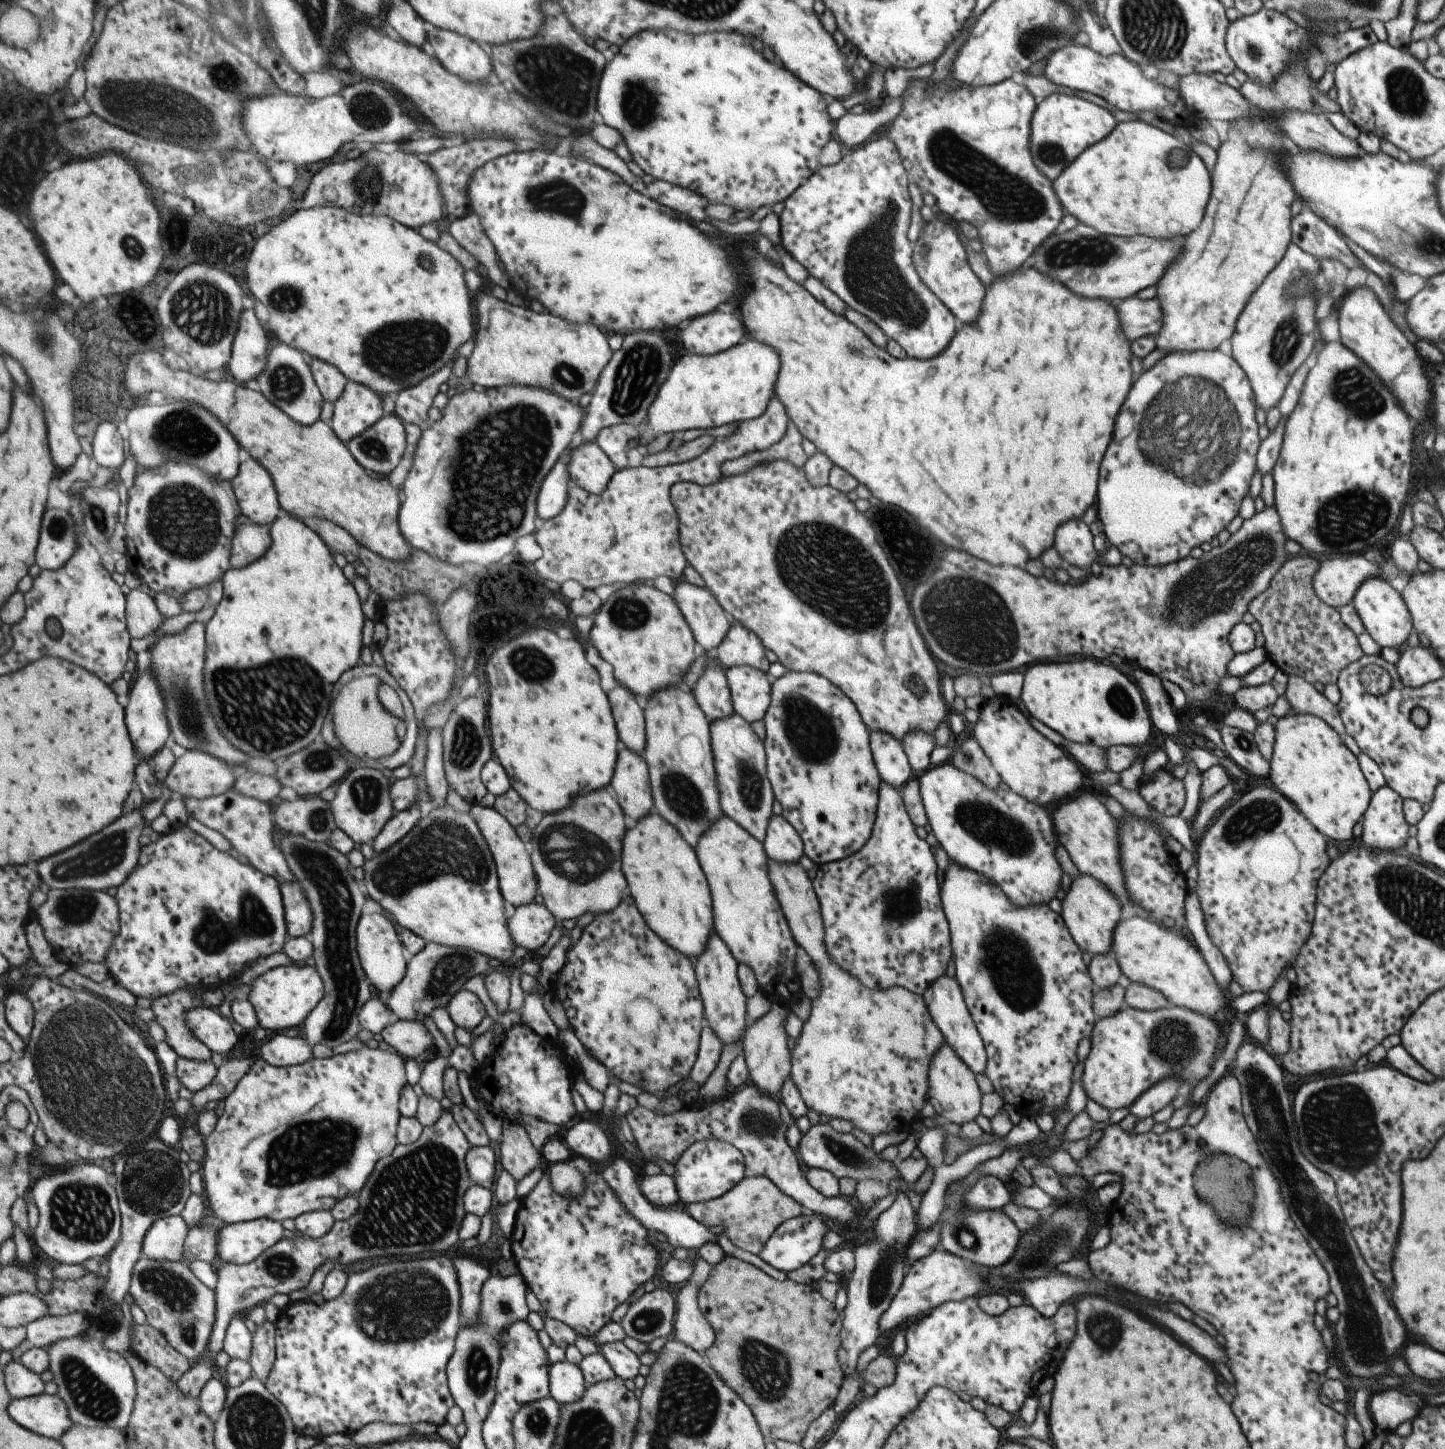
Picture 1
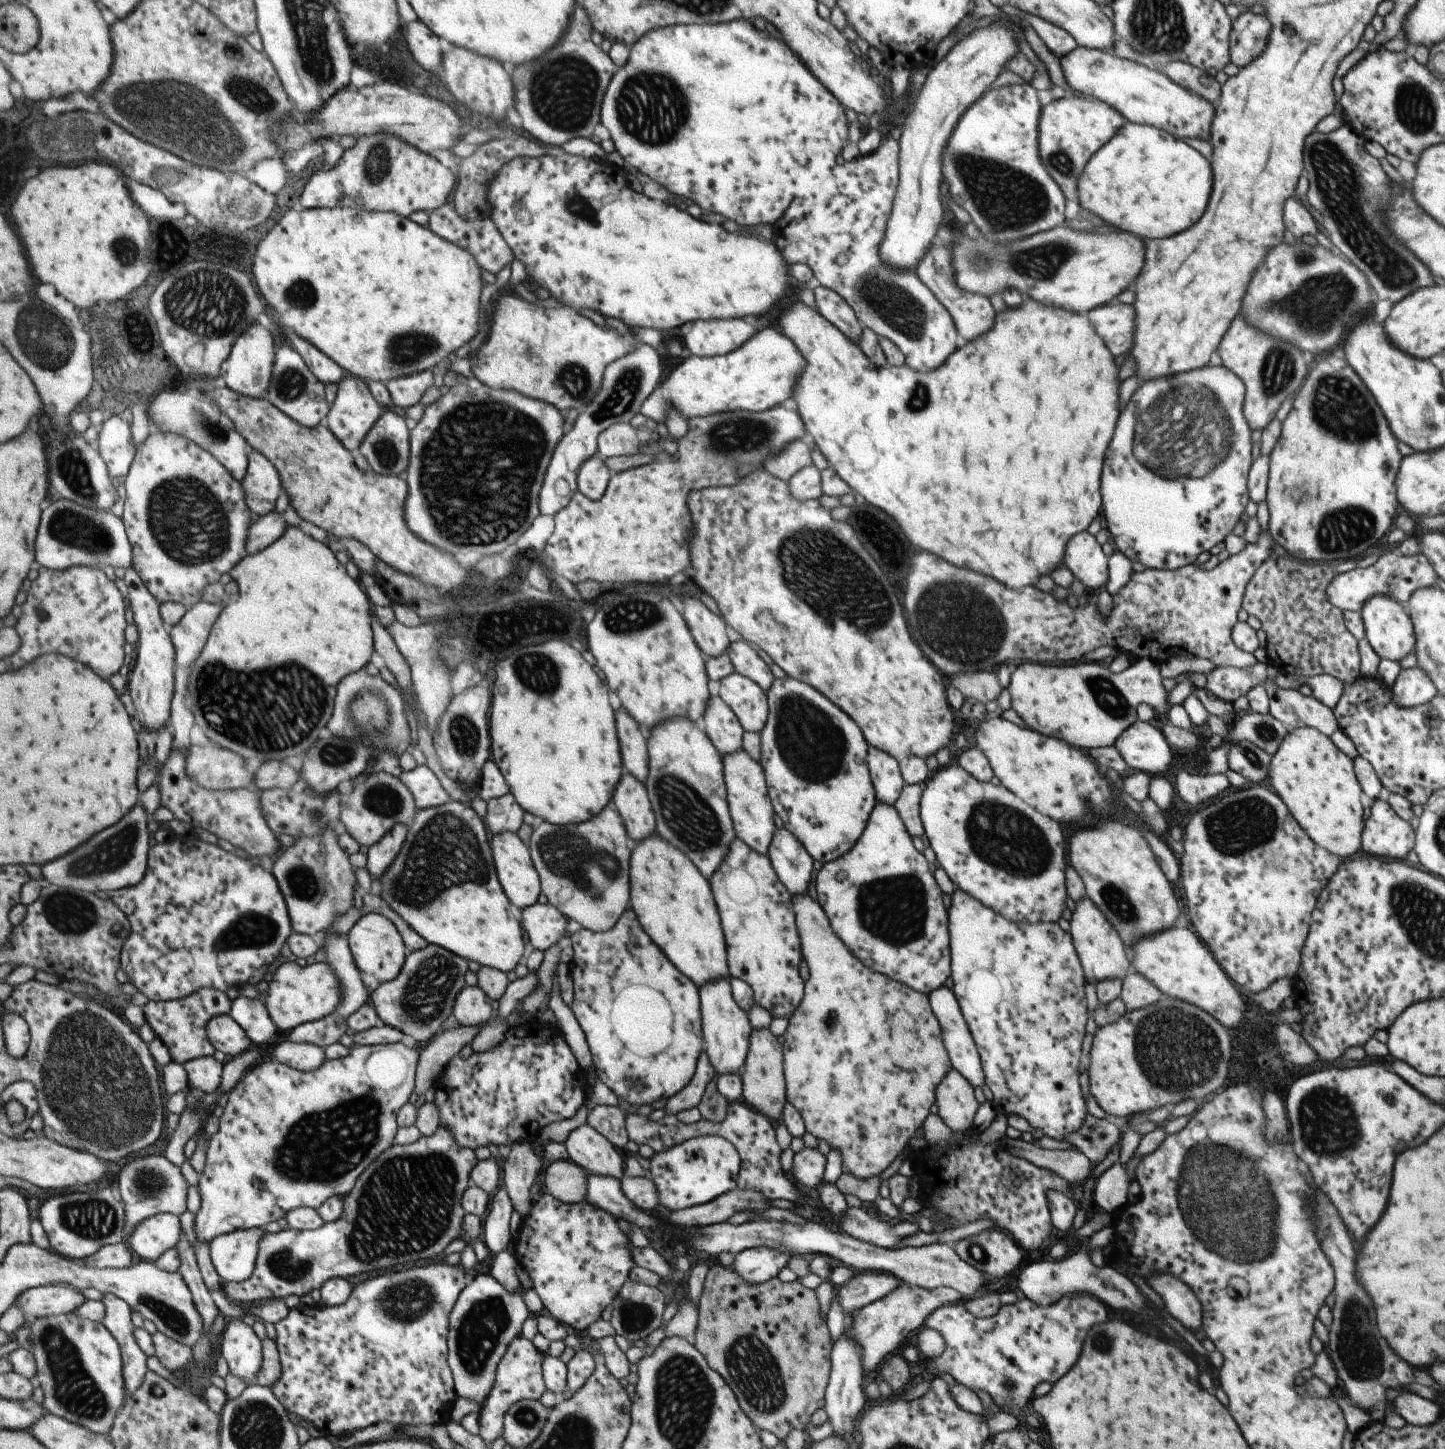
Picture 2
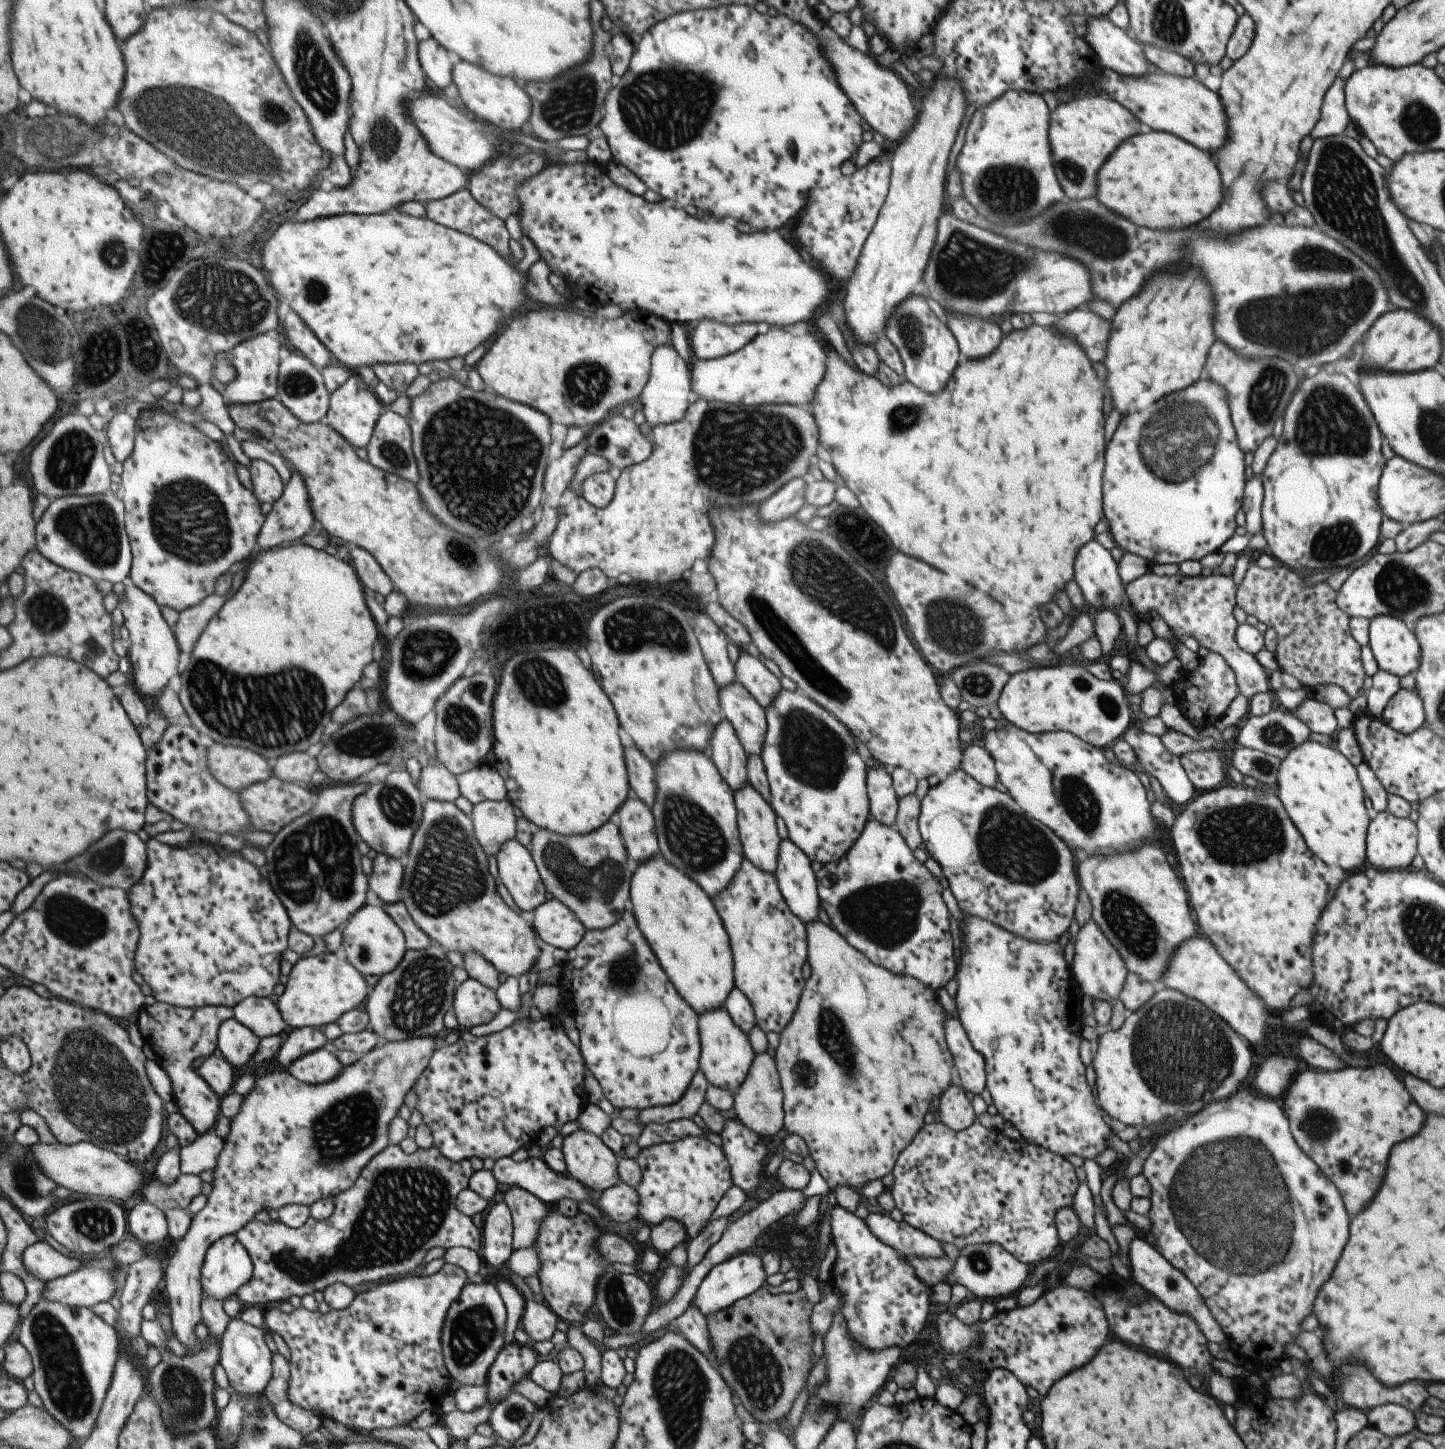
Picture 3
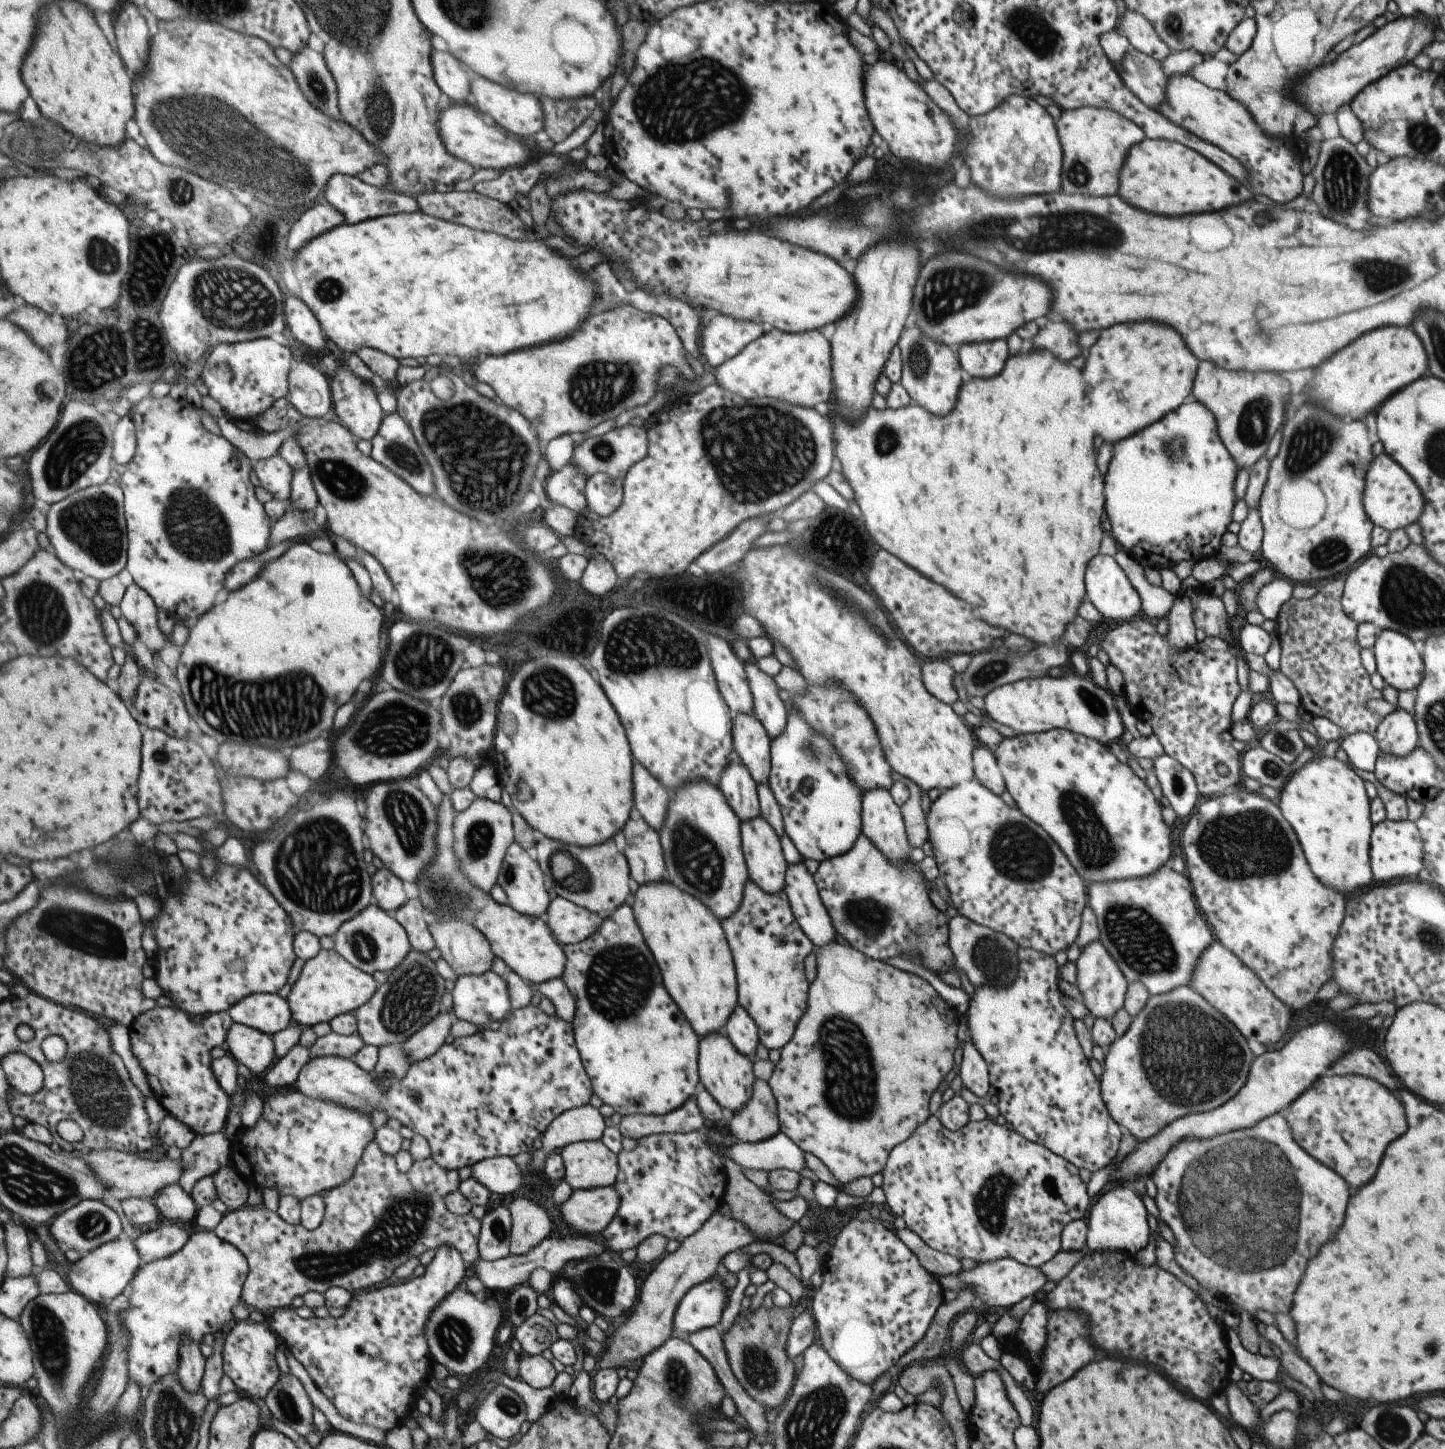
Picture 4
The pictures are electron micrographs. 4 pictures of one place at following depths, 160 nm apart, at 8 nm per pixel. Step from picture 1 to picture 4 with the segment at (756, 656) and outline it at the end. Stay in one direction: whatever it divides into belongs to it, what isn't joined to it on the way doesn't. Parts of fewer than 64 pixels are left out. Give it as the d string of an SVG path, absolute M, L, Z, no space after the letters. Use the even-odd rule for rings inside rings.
M755 660L743 664L752 700L752 713L759 719L771 740L778 737L785 726L786 700L772 677L757 668Z

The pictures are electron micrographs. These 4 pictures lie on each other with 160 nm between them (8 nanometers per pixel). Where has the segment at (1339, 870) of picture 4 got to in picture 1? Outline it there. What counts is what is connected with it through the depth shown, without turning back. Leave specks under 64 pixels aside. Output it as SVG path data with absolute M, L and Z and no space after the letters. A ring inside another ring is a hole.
M1288 714L1278 718L1274 725L1274 734L1271 757L1268 761L1267 779L1270 786L1275 787L1286 800L1293 802L1301 815L1309 820L1309 824L1317 828L1317 832L1323 834L1328 841L1338 843L1352 838L1352 828L1361 820L1372 793L1361 774L1357 758L1343 745L1343 738L1321 718L1309 714Z

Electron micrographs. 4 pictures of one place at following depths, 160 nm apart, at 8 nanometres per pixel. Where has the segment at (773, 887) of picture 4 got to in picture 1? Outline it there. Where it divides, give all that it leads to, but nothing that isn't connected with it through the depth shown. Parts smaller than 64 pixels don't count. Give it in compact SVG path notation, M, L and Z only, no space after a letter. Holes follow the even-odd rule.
M739 714L719 718L709 722L713 768L715 768L715 788L719 792L721 813L749 836L762 843L767 822L772 815L774 796L765 772L765 756L762 741L755 736L749 723Z

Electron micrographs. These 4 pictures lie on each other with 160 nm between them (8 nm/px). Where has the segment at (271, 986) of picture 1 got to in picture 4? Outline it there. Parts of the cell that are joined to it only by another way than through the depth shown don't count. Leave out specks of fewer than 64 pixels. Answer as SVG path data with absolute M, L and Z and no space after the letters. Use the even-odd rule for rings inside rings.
M335 948L323 949L315 958L305 962L298 980L287 996L294 1022L302 1028L319 1023L330 1023L340 1014L361 1009L374 996L379 987L372 975L354 967Z

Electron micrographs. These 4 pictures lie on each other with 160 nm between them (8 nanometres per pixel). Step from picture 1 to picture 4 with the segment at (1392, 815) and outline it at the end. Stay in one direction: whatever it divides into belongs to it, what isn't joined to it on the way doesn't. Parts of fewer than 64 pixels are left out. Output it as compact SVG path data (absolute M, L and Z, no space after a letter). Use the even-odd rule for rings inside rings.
M1386 818L1372 825L1368 857L1374 883L1417 878L1417 872L1423 868L1423 849L1415 823L1408 819L1392 821Z

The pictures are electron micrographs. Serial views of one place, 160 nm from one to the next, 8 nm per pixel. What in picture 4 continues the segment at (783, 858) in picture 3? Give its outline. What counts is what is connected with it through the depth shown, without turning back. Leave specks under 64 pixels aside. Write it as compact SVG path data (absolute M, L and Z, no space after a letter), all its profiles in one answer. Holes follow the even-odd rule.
M803 861L787 865L782 891L788 898L795 922L817 948L834 941L834 928L812 876Z

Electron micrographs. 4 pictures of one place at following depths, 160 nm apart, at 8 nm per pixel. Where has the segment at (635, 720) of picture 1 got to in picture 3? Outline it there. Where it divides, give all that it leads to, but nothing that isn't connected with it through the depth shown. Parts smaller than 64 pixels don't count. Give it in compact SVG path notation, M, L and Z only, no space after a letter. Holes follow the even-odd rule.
M627 746L626 763L630 774L630 785L632 794L643 799L643 802L650 806L654 802L655 783L651 778L656 776L651 768L651 764L647 762L647 755L637 746Z

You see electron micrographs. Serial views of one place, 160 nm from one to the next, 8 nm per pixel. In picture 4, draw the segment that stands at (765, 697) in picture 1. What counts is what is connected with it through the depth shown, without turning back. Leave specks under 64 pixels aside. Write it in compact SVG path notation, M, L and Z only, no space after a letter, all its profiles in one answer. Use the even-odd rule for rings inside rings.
M753 713L732 717L732 749L757 783L765 783L770 767L770 738Z

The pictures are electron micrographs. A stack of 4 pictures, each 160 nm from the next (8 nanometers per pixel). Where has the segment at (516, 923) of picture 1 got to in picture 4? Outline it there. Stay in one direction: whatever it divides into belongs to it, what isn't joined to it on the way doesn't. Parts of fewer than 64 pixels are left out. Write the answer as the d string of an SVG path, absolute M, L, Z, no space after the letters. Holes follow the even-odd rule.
M557 896L549 905L545 920L558 941L567 946L593 936L604 923L605 917L592 913L566 898Z

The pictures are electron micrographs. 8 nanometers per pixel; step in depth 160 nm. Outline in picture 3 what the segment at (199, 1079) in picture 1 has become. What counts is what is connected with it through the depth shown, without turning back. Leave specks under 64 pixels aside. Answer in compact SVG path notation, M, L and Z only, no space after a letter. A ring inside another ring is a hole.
M211 1055L200 1061L198 1073L202 1075L207 1084L221 1097L233 1092L235 1084L235 1068L224 1057Z

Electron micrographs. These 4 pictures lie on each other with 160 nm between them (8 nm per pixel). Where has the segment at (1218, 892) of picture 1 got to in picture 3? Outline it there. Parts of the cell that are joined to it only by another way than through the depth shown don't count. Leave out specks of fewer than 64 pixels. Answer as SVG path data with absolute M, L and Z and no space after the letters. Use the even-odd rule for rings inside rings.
M1227 786L1215 788L1210 791L1203 791L1197 798L1193 798L1183 807L1175 811L1173 824L1170 829L1171 844L1175 850L1176 862L1179 864L1179 874L1183 878L1182 883L1185 884L1185 890L1188 898L1188 905L1191 908L1194 922L1197 926L1199 934L1205 936L1207 940L1216 948L1221 958L1231 967L1231 970L1245 983L1245 986L1257 995L1263 1004L1269 1009L1281 1008L1287 1010L1290 1008L1289 1002L1292 996L1301 990L1307 988L1311 984L1312 979L1312 960L1311 944L1313 932L1316 929L1320 912L1323 910L1329 898L1331 898L1335 888L1339 886L1339 882L1343 880L1344 870L1336 866L1325 866L1321 859L1317 860L1315 854L1311 854L1307 850L1307 846L1303 844L1301 834L1297 832L1297 828L1291 824L1291 820L1287 818L1285 809L1277 795L1265 794L1261 790L1254 790L1250 787Z

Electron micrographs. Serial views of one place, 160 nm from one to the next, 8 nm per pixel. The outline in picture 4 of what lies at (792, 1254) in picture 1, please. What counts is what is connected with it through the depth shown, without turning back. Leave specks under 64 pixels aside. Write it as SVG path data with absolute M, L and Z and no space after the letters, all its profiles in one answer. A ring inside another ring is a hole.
M717 1274L692 1286L679 1301L672 1330L692 1333L703 1327L718 1326L730 1292Z

